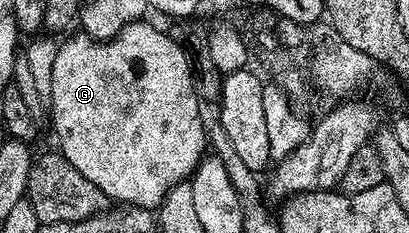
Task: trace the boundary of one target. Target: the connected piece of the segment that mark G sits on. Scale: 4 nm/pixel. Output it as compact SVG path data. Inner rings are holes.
M144 19L129 23L112 41L97 41L87 33L75 31L59 45L53 64L49 125L55 128L58 152L89 183L101 187L107 198L112 202L124 201L135 209L155 211L169 190L194 174L208 152L209 133L205 125L203 129L191 61L170 32L162 33L149 22Z

